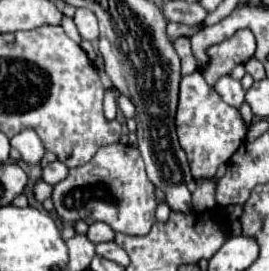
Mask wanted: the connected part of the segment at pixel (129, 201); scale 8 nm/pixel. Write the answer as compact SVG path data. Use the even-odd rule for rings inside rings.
M122 143L104 145L86 165L70 169L70 177L54 185L52 201L62 219L86 221L88 225L104 221L116 233L146 235L156 221L154 185L146 177L140 151L132 145Z

